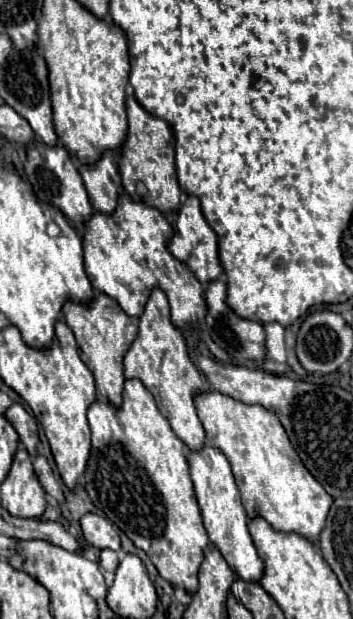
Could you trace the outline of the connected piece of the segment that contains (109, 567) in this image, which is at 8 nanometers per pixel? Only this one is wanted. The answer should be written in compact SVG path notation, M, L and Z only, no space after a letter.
M102 549L102 553L100 553L100 565L102 565L106 571L114 573L116 567L118 567L118 563L120 563L120 557L118 557L116 551L112 551L112 549Z

